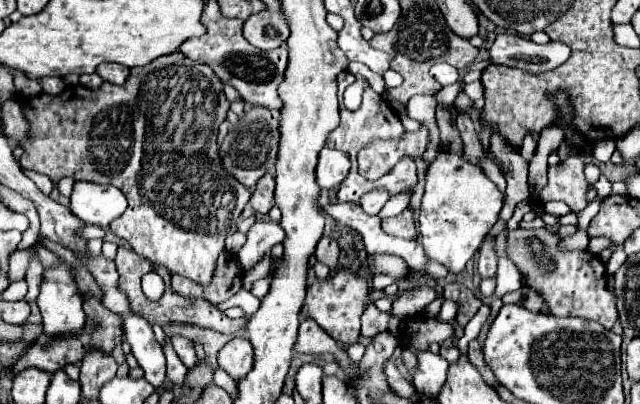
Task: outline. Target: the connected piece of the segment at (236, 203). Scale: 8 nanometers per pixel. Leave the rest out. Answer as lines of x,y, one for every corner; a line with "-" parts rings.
173,52
155,58
149,66
133,68
123,86
109,82
97,90
69,86
59,96
41,94
23,100
23,110
31,122
31,138
23,144
25,154
19,160
23,170
47,174
51,182
71,176
119,188
129,206
111,222
111,232
127,240
139,256
165,266
169,272
203,286
211,282
215,260
225,238
237,232
237,220
251,198
251,190
221,166
217,134
219,124
227,118
229,100
223,94
223,82
209,66

